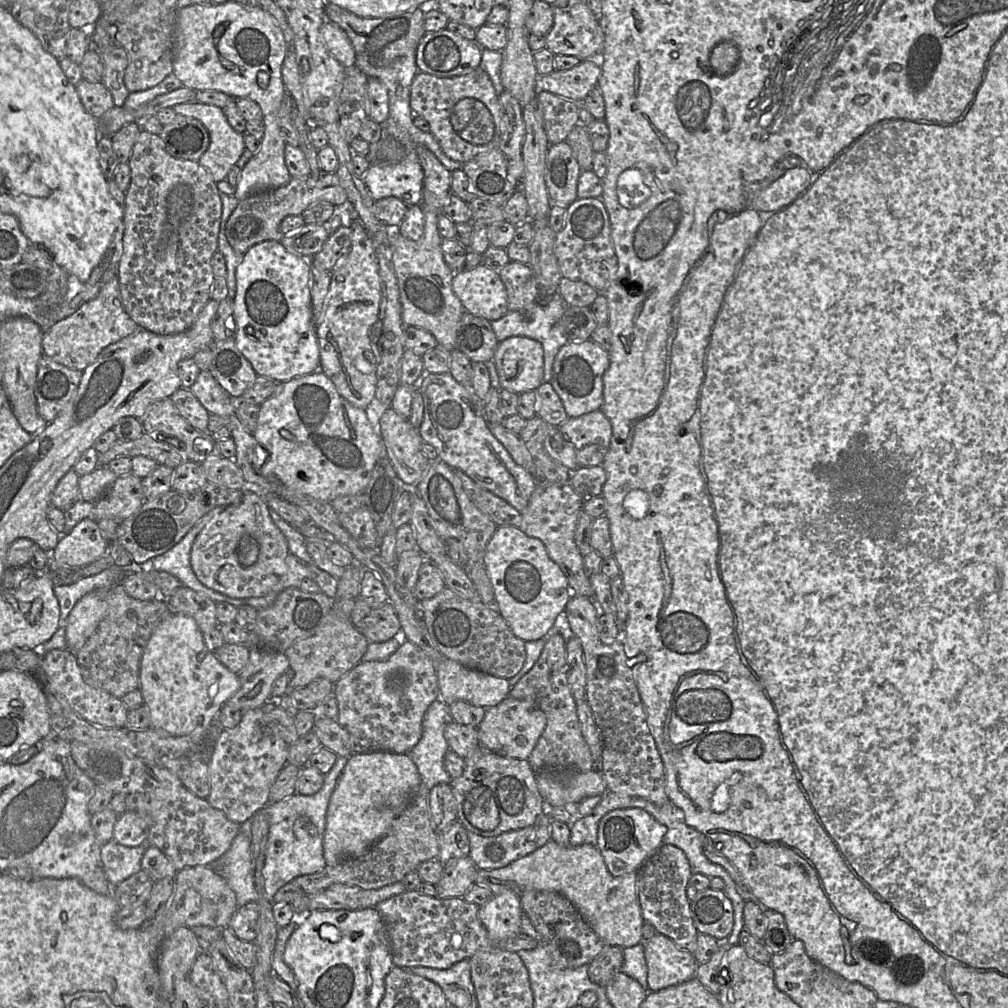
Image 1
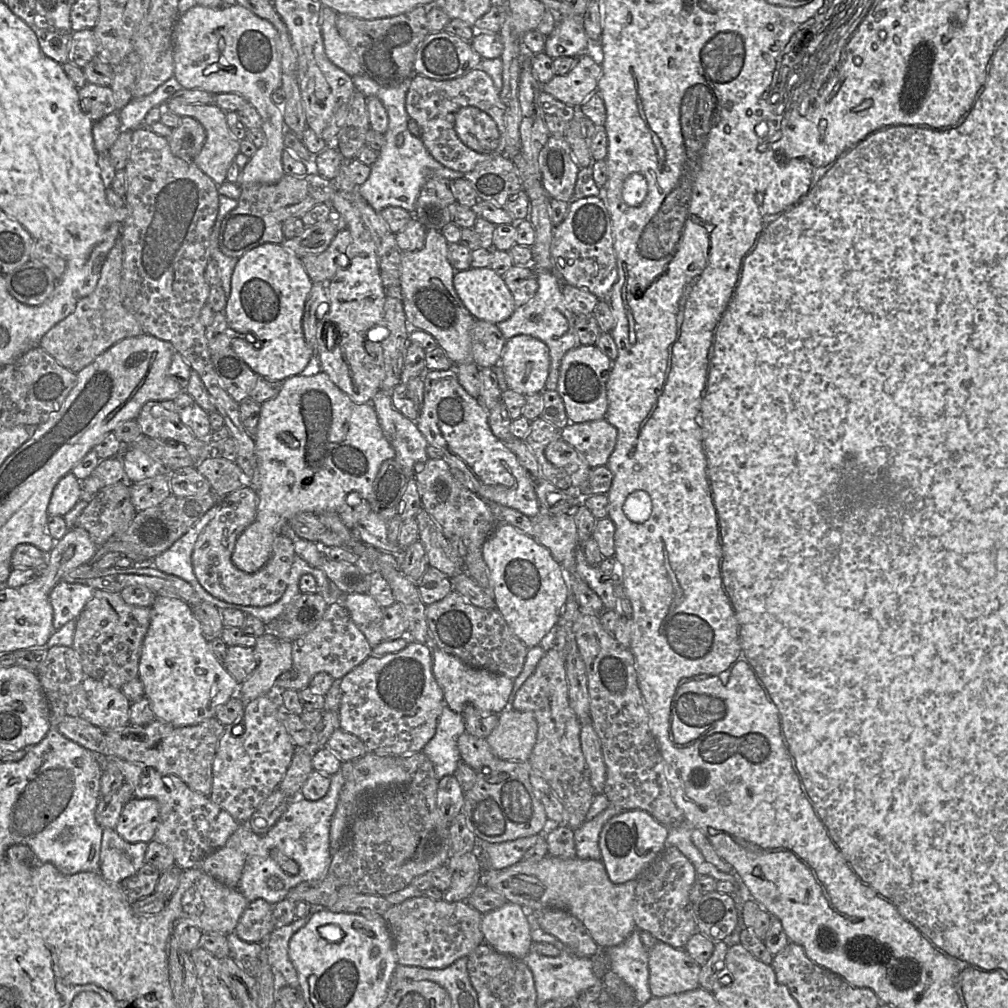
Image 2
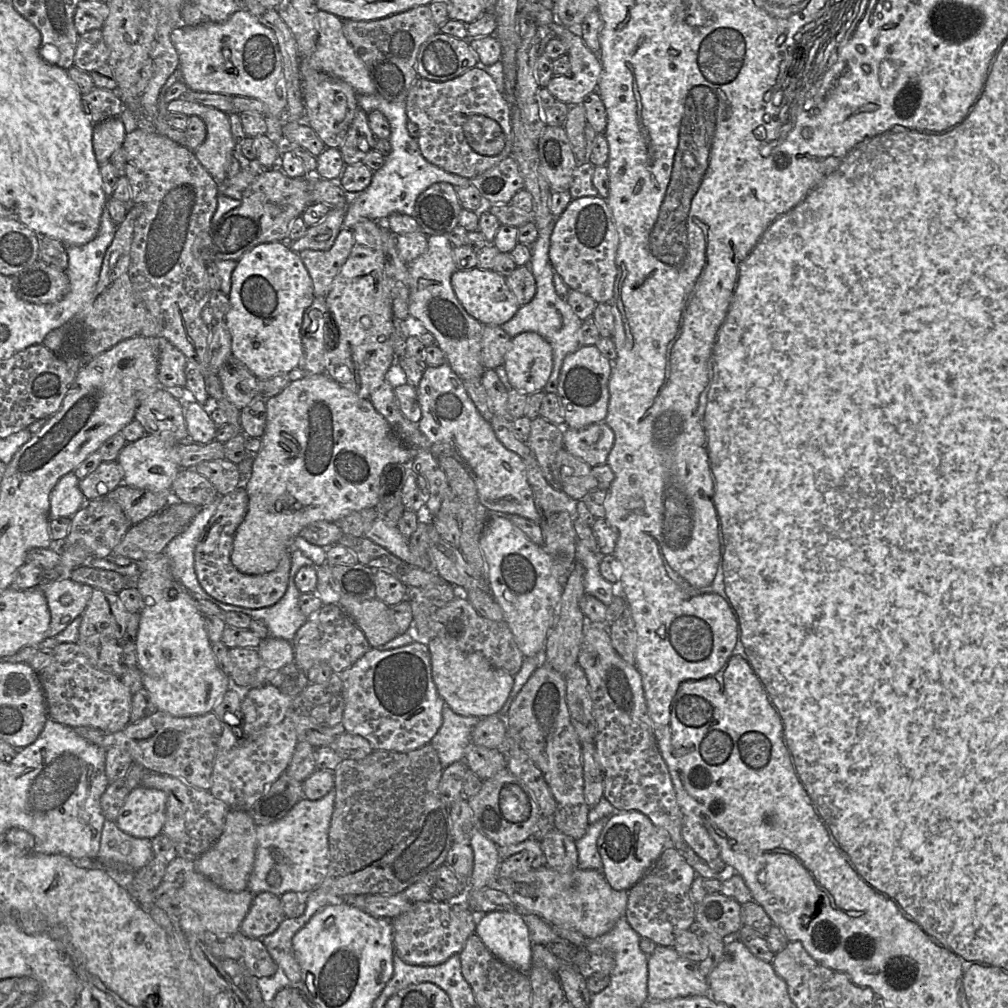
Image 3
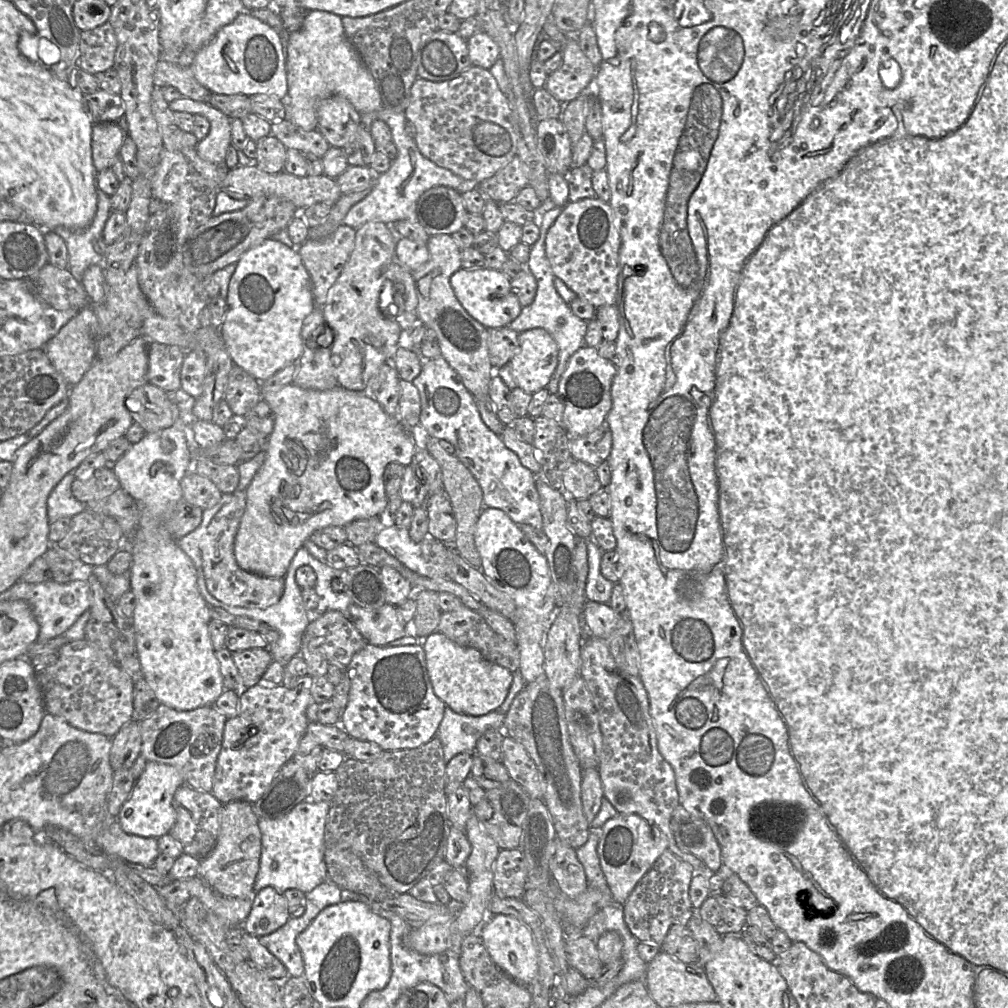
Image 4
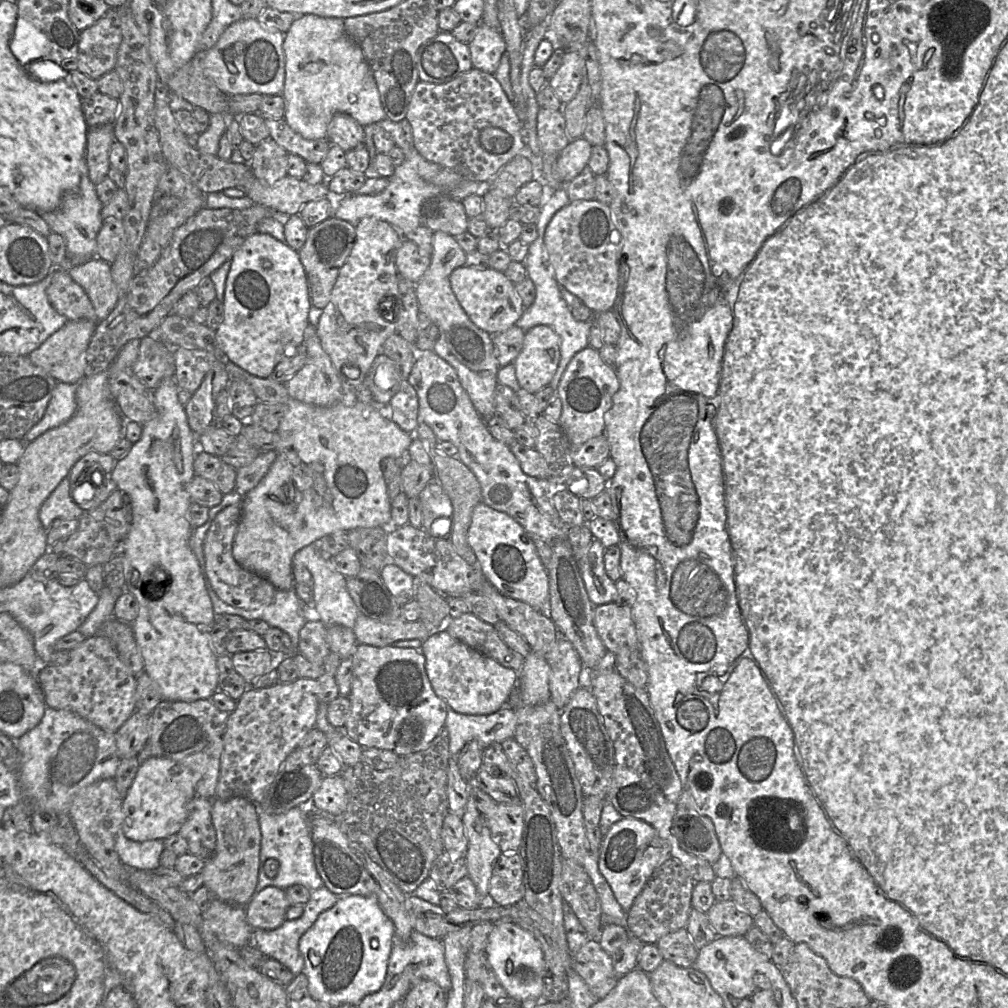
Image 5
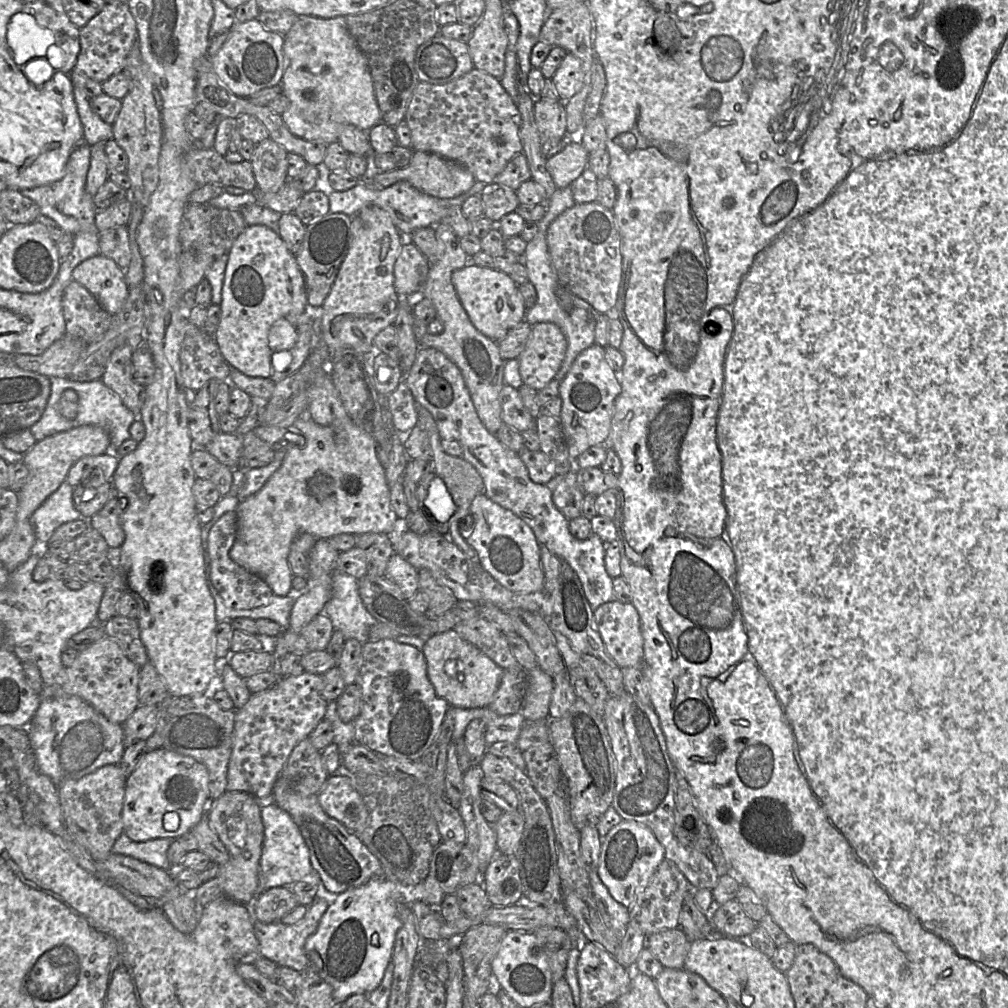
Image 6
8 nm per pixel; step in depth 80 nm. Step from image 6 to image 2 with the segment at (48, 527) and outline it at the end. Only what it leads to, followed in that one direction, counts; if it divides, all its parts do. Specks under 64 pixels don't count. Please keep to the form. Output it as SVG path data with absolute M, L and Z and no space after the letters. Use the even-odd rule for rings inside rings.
M73 472L62 477L53 489L48 505L49 516L64 516L83 497L83 487Z

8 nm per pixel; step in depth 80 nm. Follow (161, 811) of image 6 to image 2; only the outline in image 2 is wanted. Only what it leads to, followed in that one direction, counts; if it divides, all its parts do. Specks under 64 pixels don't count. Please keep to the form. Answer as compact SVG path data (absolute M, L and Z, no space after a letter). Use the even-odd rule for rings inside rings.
M134 797L124 804L115 830L129 843L148 843L154 838L159 819L159 805L155 799Z

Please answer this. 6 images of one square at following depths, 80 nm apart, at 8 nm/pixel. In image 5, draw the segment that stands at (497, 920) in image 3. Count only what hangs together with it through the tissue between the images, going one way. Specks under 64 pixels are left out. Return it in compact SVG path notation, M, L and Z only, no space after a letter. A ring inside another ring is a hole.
M514 922L496 925L488 936L486 954L498 980L516 1000L537 1001L543 993L546 963L539 941L533 934Z

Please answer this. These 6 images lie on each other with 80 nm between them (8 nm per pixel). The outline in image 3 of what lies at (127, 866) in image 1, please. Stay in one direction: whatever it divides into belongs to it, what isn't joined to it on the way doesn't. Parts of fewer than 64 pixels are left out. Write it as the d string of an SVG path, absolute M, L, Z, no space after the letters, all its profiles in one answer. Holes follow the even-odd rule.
M105 820L100 840L98 863L105 867L127 865L136 872L153 858L152 840L136 838L121 831L115 821Z

